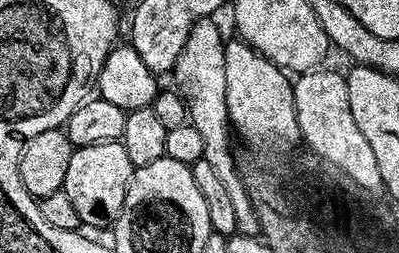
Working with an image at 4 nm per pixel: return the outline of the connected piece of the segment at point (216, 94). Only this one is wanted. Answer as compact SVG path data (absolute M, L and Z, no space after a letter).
M213 16L201 17L192 27L188 35L188 43L184 43L184 51L180 51L174 64L172 78L174 77L175 83L173 84L177 92L181 93L186 100L189 124L194 125L196 131L200 131L200 135L204 135L204 158L216 171L220 182L224 183L224 188L228 191L229 198L232 199L237 232L244 237L258 237L260 232L256 211L253 210L248 191L241 182L240 175L234 169L235 150L230 147L232 127L226 102L226 72L224 71L226 41L214 20Z

